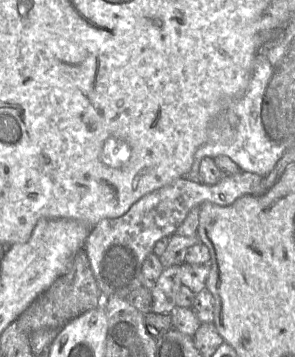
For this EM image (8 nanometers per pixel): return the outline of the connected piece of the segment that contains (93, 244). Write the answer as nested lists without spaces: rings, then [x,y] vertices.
[[[240,171],[237,174],[226,175],[218,184],[207,185],[187,178],[179,178],[172,184],[153,191],[135,202],[121,217],[104,218],[91,228],[85,243],[85,253],[104,298],[119,296],[128,298],[129,294],[142,285],[142,265],[147,256],[153,253],[157,241],[163,237],[175,234],[177,228],[183,223],[188,213],[195,207],[200,207],[205,202],[211,202],[220,206],[228,206],[244,195],[249,195],[257,189],[263,177],[248,171]]]

